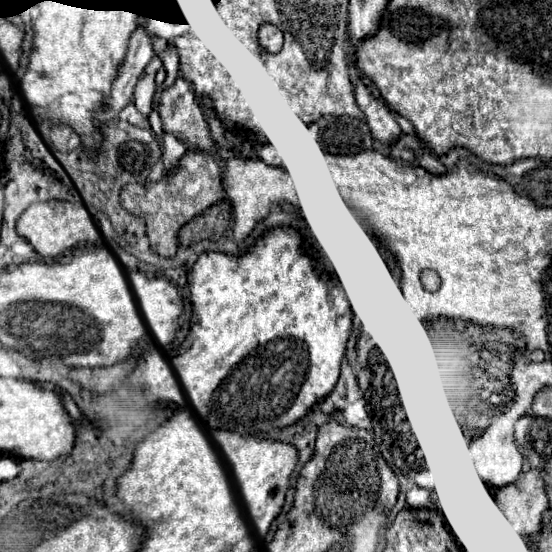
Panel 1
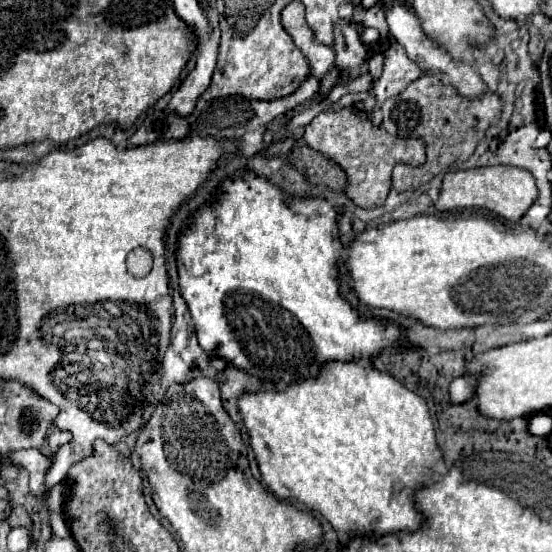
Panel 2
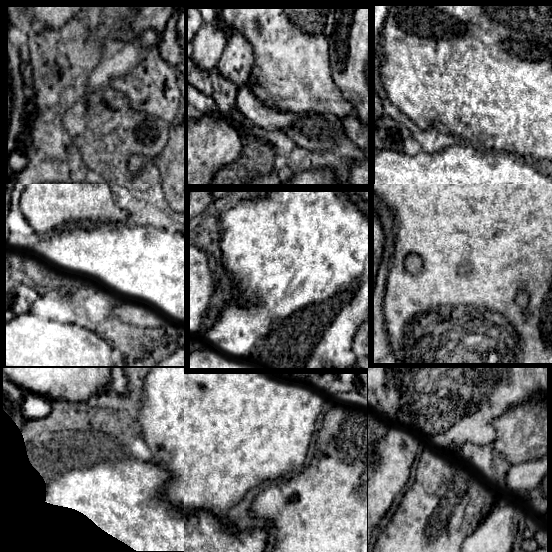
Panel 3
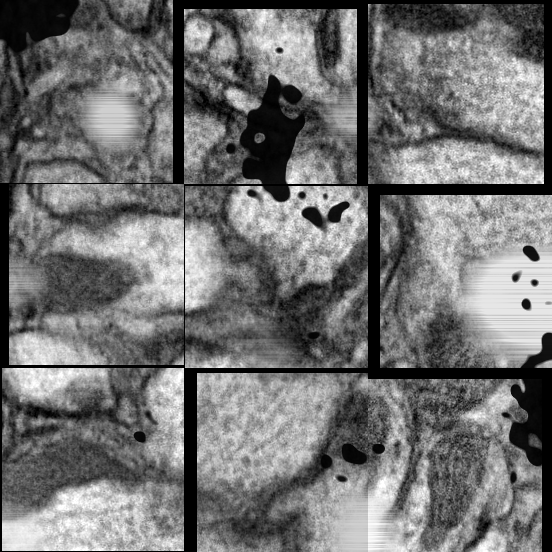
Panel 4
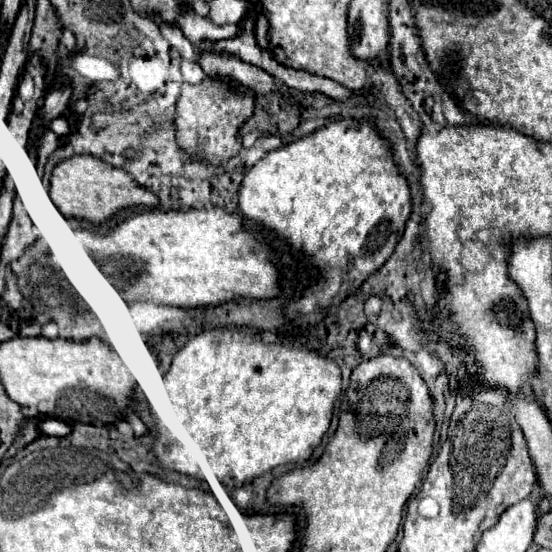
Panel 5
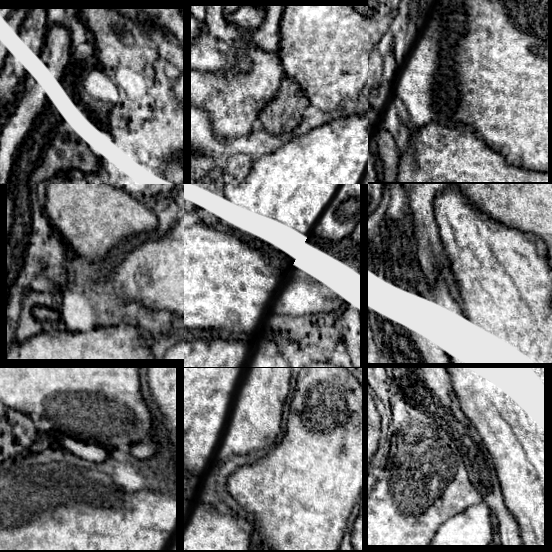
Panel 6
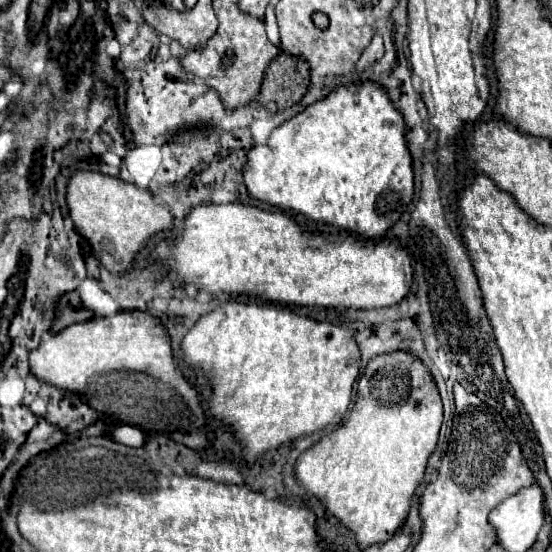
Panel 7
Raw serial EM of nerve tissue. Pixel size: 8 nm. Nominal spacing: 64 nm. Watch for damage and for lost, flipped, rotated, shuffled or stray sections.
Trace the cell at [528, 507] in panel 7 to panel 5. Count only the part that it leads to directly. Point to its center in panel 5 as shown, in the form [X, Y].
[503, 545]

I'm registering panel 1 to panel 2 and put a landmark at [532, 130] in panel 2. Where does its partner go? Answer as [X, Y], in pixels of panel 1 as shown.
[28, 165]

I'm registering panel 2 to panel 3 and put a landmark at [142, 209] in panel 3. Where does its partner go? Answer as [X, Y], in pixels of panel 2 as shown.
[408, 198]

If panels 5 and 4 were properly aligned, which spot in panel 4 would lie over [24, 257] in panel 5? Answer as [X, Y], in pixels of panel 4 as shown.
[43, 247]

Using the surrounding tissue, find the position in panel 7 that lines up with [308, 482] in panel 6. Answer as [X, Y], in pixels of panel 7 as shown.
[365, 466]

